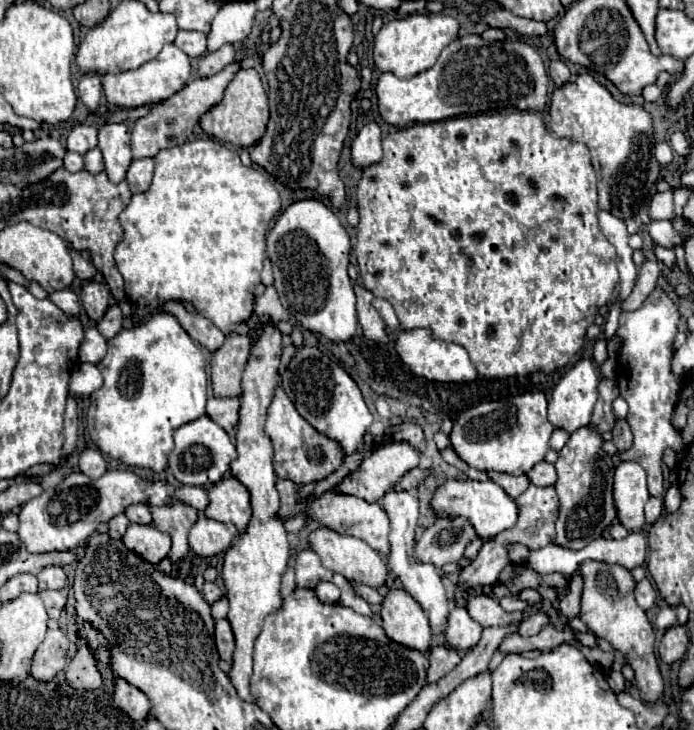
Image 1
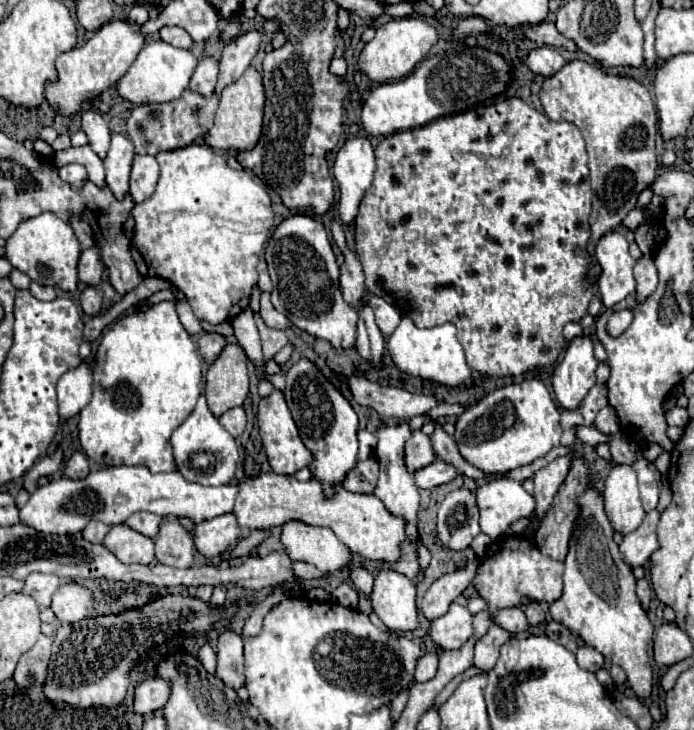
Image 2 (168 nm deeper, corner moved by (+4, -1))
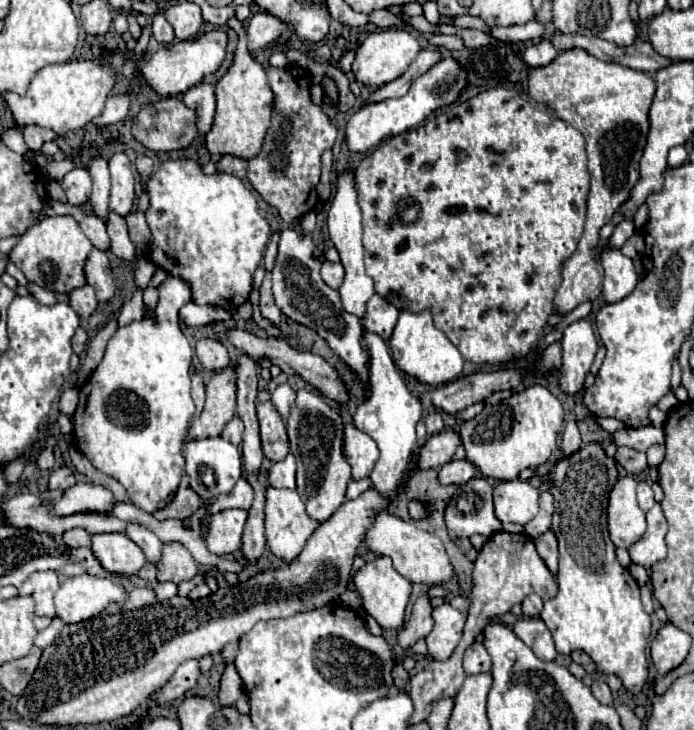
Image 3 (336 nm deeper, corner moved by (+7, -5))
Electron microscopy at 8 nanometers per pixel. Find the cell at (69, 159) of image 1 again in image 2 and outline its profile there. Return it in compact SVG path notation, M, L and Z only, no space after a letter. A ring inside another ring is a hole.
M67 164L59 168L59 176L65 184L69 184L73 190L81 190L83 184L87 182L87 170L81 164Z

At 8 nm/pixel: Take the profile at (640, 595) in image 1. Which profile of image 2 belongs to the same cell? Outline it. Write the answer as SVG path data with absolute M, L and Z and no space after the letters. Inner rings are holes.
M637 580L637 596L639 596L641 606L647 610L649 602L651 602L651 588L649 588L647 580Z

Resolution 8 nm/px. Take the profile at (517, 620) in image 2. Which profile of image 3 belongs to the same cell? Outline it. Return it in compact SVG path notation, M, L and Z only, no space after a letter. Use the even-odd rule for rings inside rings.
M520 618L512 626L512 632L528 646L534 648L536 656L542 660L554 660L556 658L556 648L550 636L550 630L540 618Z

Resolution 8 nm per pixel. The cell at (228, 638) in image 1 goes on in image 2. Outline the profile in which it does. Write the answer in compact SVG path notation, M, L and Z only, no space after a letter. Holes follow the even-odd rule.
M225 630L219 636L217 644L217 676L225 686L239 690L245 684L245 666L243 666L243 640L233 630Z

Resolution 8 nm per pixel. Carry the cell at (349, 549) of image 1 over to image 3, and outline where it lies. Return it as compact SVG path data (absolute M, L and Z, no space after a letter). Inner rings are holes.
M286 488L266 490L266 540L270 552L276 558L284 562L294 562L294 558L298 558L298 554L306 546L310 534L318 528L318 524L320 522L316 522L306 514L306 506L296 490L286 490Z

